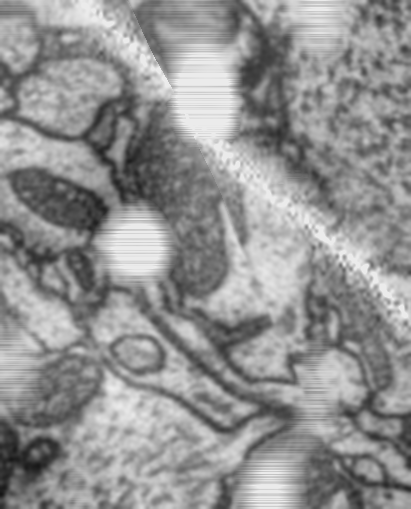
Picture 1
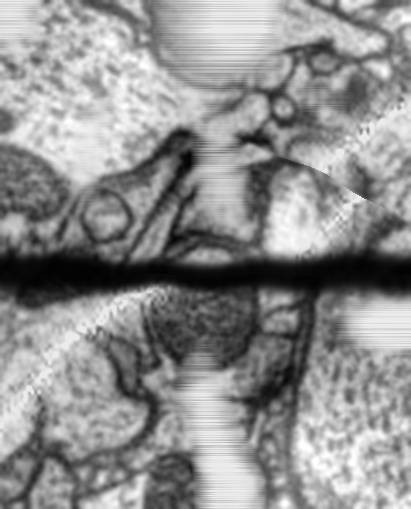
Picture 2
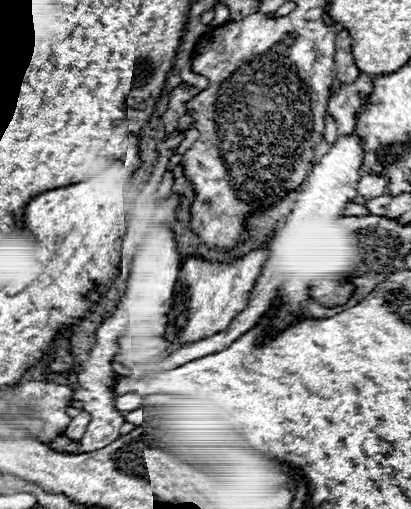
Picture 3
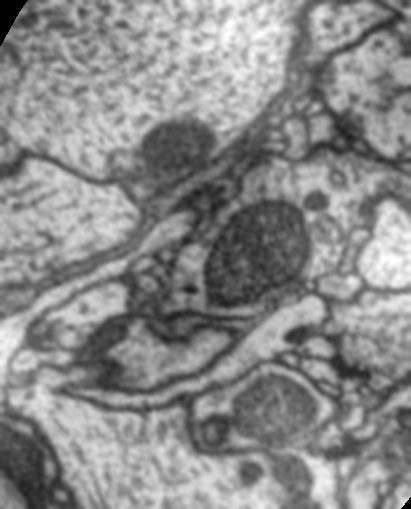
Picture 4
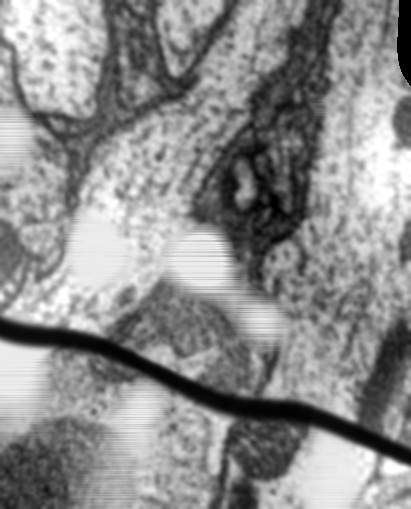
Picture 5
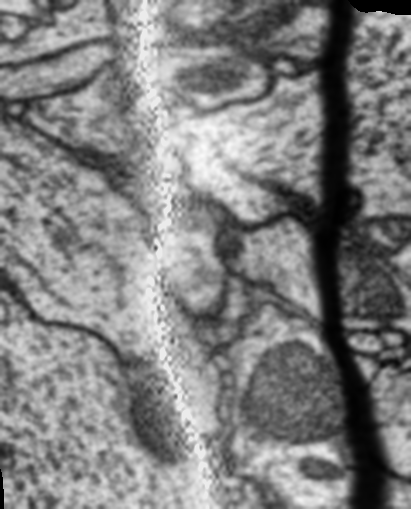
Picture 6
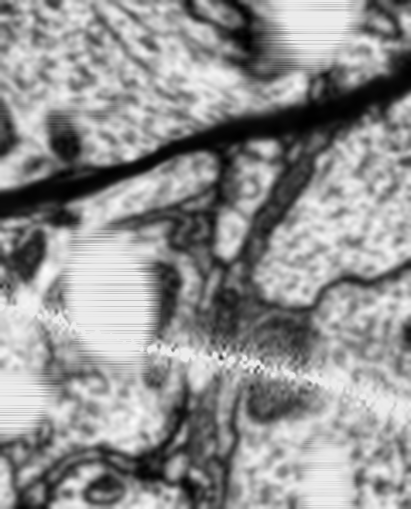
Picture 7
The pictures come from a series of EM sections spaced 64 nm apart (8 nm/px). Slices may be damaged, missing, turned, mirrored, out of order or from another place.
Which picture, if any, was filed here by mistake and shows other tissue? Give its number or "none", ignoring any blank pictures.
5

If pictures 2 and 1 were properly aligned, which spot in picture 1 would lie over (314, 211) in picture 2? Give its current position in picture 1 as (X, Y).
(362, 380)

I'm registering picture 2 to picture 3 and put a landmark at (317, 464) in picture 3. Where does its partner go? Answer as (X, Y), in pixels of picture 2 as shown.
(67, 3)

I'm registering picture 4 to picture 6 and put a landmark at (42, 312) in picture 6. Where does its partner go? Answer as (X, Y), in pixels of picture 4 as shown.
(35, 159)

